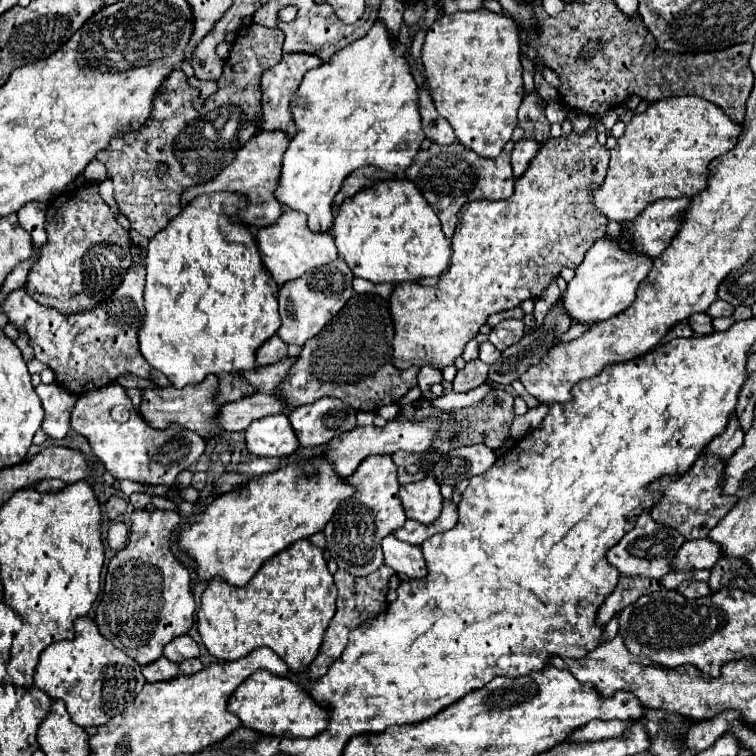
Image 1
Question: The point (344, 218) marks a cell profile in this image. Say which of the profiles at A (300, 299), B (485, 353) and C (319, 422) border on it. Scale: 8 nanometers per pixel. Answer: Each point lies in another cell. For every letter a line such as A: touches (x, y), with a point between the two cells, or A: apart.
A: touches (347, 265)
B: apart
C: apart

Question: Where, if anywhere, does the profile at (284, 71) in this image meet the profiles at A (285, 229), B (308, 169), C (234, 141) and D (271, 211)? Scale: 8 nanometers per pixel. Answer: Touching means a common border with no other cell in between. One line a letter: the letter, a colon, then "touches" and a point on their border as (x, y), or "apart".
A: apart
B: touches (292, 97)
C: touches (261, 90)
D: touches (278, 129)

